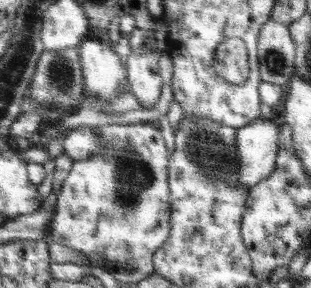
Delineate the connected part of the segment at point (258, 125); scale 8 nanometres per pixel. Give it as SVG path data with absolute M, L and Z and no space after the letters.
M262 117L236 129L236 181L241 186L251 190L275 169L279 130L280 126L274 119Z

